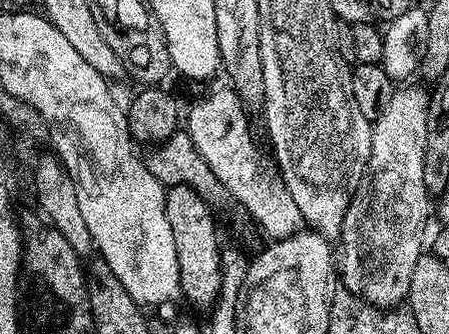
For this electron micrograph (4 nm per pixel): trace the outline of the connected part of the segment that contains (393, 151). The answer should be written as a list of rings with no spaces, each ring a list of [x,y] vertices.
[[[409,85],[395,88],[392,103],[388,103],[380,119],[372,123],[372,151],[366,164],[366,174],[353,186],[340,234],[341,288],[367,305],[383,311],[393,310],[409,298],[412,271],[424,255],[422,240],[426,237],[430,213],[432,217],[432,198],[424,187],[424,139],[428,139],[428,111],[432,97],[420,86]]]

